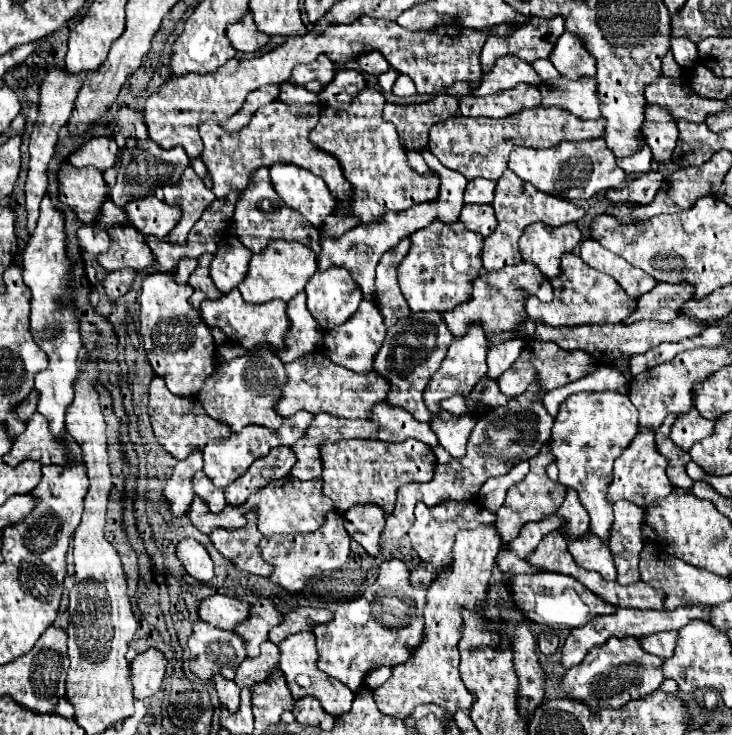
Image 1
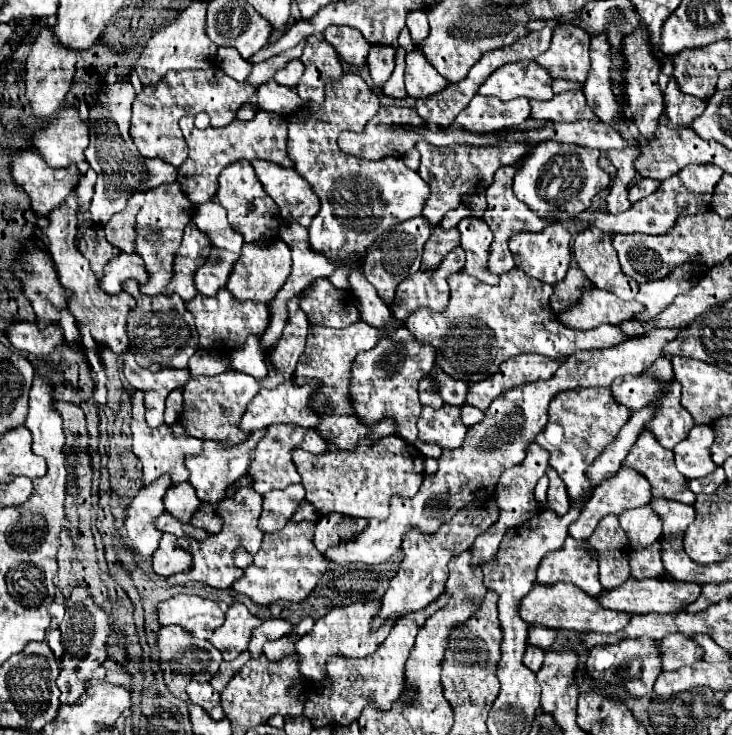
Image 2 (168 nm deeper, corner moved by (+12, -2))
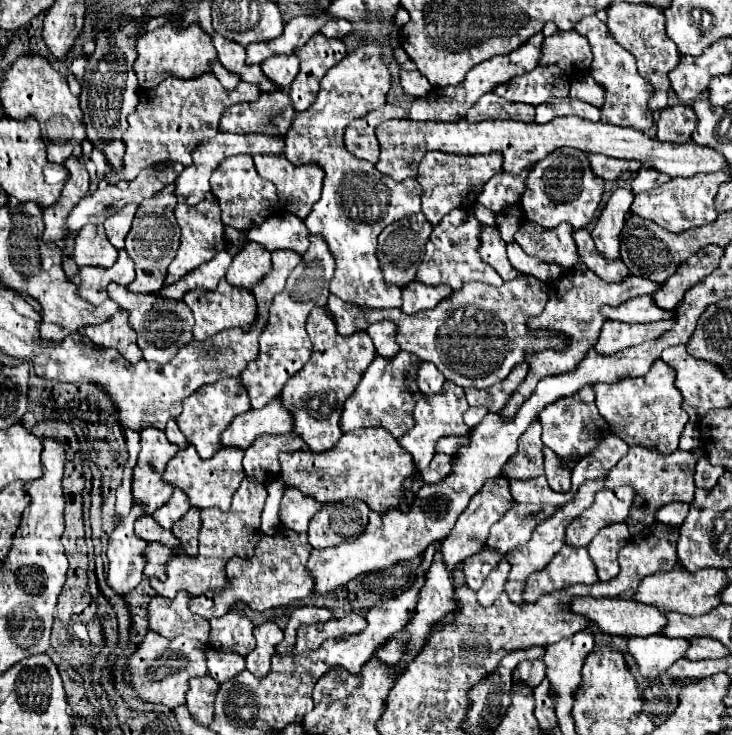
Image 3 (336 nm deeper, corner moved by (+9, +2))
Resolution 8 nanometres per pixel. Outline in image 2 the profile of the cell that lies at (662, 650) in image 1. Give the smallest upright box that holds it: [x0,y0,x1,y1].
[660,633,704,671]

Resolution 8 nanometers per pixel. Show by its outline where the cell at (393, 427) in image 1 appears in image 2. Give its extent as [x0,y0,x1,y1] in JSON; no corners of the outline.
[294,321,396,449]

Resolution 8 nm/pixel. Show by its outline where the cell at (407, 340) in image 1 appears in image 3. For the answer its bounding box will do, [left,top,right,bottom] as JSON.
[339,351,423,439]

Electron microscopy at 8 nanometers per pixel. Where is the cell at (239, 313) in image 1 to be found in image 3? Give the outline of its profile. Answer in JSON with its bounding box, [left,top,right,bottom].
[183,279,257,341]

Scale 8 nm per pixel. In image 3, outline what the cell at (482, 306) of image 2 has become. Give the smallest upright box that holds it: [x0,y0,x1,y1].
[327,275,567,389]

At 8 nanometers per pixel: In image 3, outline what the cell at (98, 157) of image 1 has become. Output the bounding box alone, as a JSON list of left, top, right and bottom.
[1,57,85,163]

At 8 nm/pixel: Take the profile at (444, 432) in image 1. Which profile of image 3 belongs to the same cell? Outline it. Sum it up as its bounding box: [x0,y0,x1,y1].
[399,381,469,471]

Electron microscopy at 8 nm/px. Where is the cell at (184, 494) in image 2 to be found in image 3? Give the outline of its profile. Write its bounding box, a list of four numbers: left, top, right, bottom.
[153,489,191,529]

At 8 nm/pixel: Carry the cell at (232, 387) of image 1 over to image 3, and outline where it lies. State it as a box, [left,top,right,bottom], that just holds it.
[177,377,251,459]

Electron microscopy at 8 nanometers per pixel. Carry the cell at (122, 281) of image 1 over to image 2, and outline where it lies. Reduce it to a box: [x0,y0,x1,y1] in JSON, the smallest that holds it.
[44,191,136,355]

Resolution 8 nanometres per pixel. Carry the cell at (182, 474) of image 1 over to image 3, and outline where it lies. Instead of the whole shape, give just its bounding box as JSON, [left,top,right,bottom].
[107,501,147,595]

